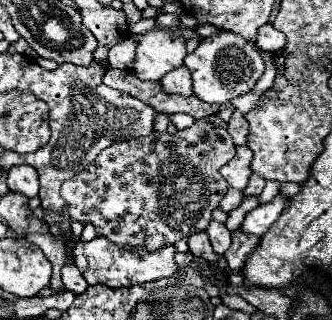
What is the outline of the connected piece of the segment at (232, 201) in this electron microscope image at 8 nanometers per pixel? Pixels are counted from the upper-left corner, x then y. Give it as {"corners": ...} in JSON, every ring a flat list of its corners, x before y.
{"corners":[[229,189,227,195,225,195,225,199,221,201,219,207,221,207,225,213,229,213,229,211,233,211,233,209,237,209,237,207,241,205,241,199,243,199,243,193,241,193,241,191]]}

